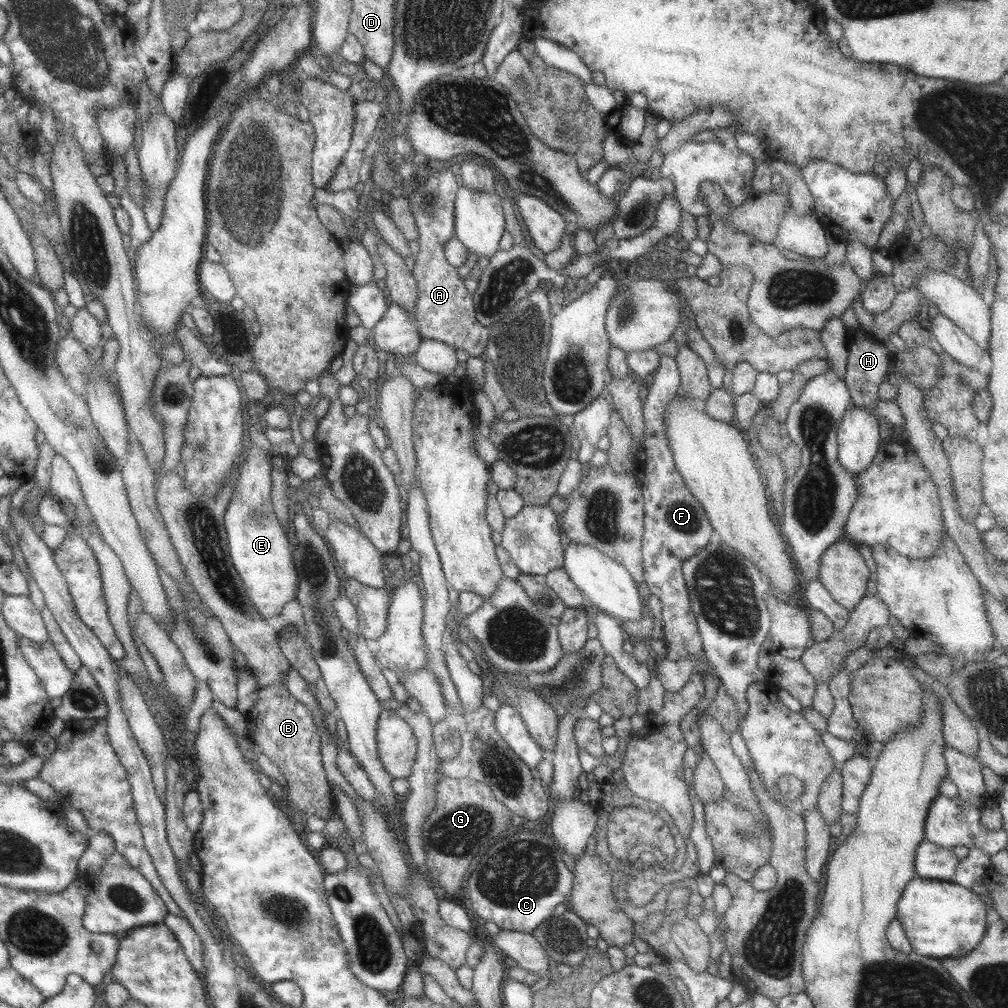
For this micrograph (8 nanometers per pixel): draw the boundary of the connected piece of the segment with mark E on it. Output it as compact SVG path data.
M256 445L249 447L249 453L238 470L234 497L230 497L224 512L224 527L228 542L228 555L234 569L243 581L247 596L259 612L259 616L275 617L289 600L295 599L298 578L293 564L292 550L285 530L281 527L269 495L269 467L265 453Z

